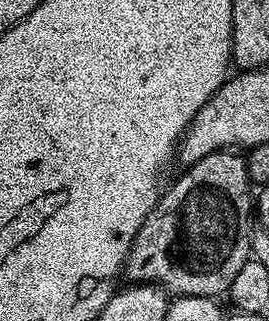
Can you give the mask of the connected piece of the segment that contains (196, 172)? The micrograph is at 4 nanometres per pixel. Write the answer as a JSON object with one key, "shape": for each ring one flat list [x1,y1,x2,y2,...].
{"shape":[[228,149,226,151,218,151,217,153,209,153,209,157,201,157,201,161,190,164,184,171,187,172,185,172,168,191,166,188,166,190,160,194,158,201,155,203,155,207,145,217,145,221,133,241,131,251,127,255,125,275,131,278,128,280,130,280,132,284,149,283,158,285,162,287,164,291,175,297,180,295,219,297,219,294,222,296,229,291,234,277,240,272,241,267,245,265,251,253,251,237,253,234,253,184,247,172,247,160,238,150]]}

